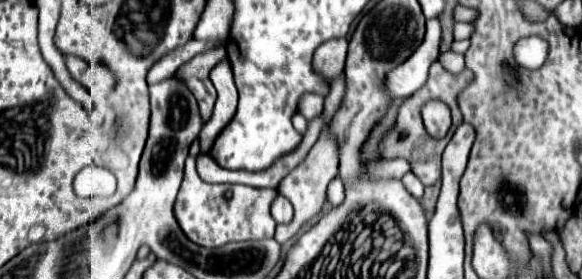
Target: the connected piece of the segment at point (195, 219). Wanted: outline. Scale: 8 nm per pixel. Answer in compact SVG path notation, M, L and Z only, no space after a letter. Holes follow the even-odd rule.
M186 158L184 182L176 198L176 220L184 234L198 246L216 248L228 242L240 240L260 240L272 238L276 230L276 220L270 214L270 204L276 200L278 192L274 188L252 188L242 184L208 184L196 172L196 158ZM230 190L232 198L224 200L222 194Z

